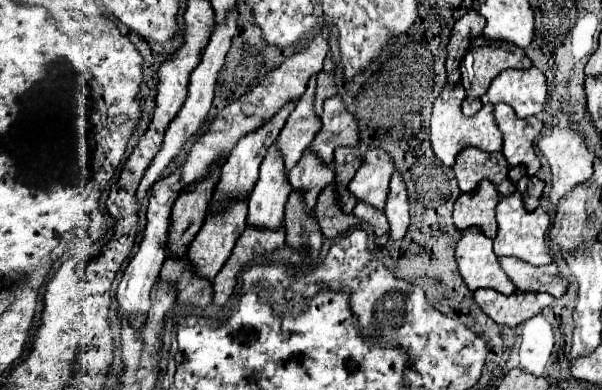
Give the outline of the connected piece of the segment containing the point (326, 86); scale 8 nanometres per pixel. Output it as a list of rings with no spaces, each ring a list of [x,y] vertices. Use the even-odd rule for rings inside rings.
[[[332,58],[326,60],[324,70],[318,74],[318,86],[316,86],[316,114],[322,112],[322,102],[334,94],[338,94],[338,86],[334,82],[334,62]]]

